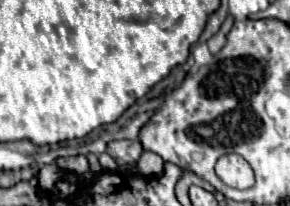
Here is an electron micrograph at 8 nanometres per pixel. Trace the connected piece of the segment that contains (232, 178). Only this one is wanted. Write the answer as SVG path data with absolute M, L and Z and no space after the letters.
M224 154L216 162L216 174L224 184L228 184L232 188L250 188L250 186L254 186L252 168L238 154Z

